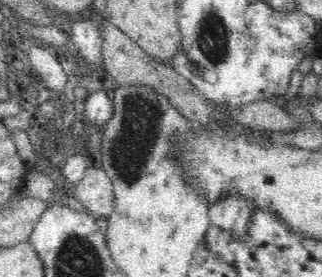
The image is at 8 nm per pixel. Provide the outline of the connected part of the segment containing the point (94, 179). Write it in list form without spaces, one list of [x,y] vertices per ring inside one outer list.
[[[87,168],[85,177],[73,190],[73,196],[95,217],[109,217],[114,208],[115,195],[111,180],[103,168]]]

